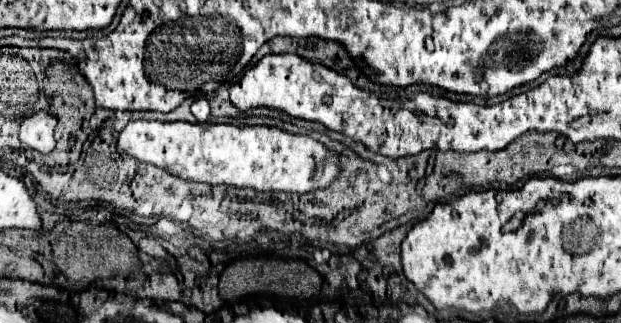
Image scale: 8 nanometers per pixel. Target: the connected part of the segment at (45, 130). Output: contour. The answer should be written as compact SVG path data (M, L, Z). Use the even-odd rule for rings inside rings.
M40 110L40 112L34 112L32 116L24 118L22 126L20 126L20 140L42 152L42 154L50 154L54 150L54 128L56 128L56 118L46 112L46 110Z

